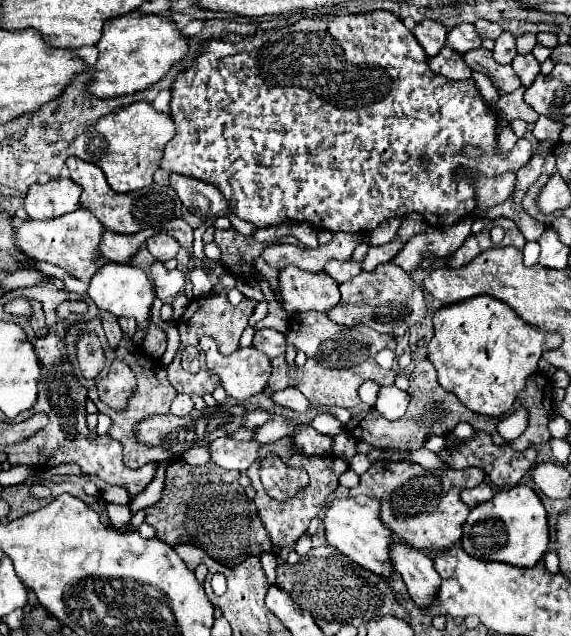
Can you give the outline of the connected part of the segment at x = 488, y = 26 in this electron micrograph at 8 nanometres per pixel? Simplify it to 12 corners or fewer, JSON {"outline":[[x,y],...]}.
{"outline":[[477,21],[481,39],[497,39],[503,33],[499,23]]}

